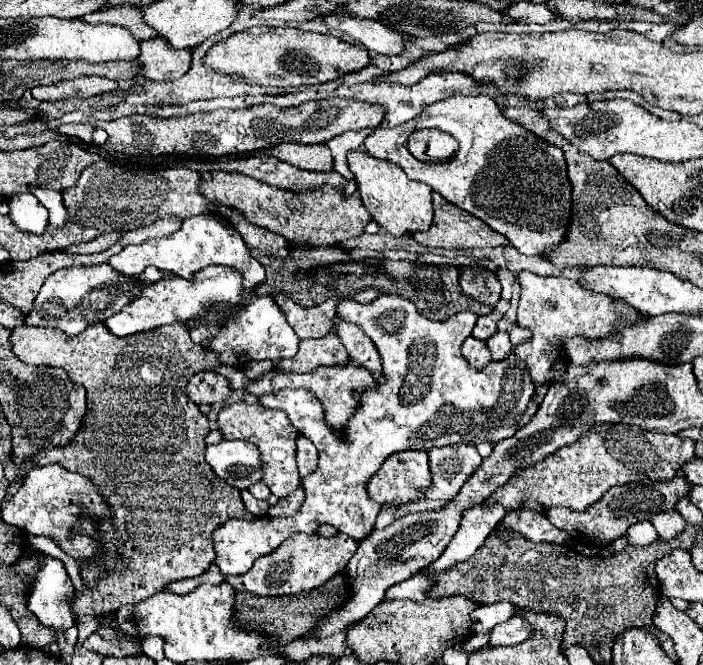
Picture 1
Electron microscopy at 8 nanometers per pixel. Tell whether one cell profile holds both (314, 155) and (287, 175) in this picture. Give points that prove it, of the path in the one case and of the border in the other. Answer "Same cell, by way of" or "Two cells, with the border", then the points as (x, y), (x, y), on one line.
Two cells, with the border (267, 156), (279, 158), (279, 160), (284, 160), (285, 162), (298, 166), (303, 170), (329, 171), (334, 169)

